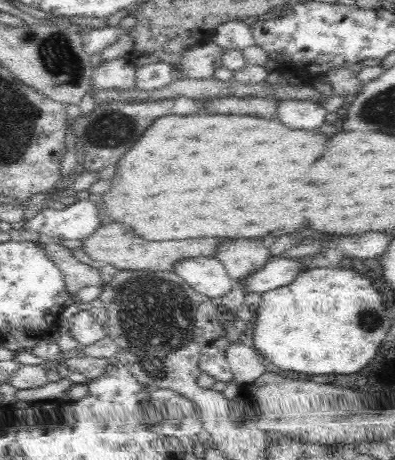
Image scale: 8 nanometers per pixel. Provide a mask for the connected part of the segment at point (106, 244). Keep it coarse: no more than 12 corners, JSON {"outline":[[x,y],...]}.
{"outline":[[119,223],[80,240],[117,271],[171,271],[211,257],[221,239],[145,241]]}

